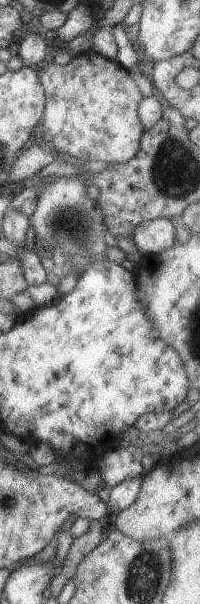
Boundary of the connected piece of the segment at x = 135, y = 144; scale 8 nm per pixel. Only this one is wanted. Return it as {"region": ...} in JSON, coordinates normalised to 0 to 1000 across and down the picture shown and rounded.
{"region":[[[460,84],[360,94],[325,108],[275,103],[195,116],[230,154],[230,179],[195,210],[205,228],[250,233],[295,253],[330,253],[435,267],[595,272],[685,257],[730,210],[700,199],[690,180],[720,162],[665,126],[595,103],[470,89]]]}

